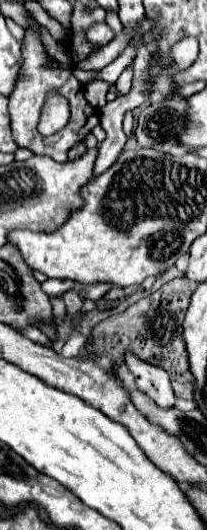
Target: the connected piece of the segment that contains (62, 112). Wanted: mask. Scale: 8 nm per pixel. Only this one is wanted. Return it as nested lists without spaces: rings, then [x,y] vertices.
[[[52,92],[47,98],[47,104],[43,108],[43,116],[39,122],[39,130],[43,136],[49,136],[57,130],[61,130],[69,122],[69,104],[59,93]]]

